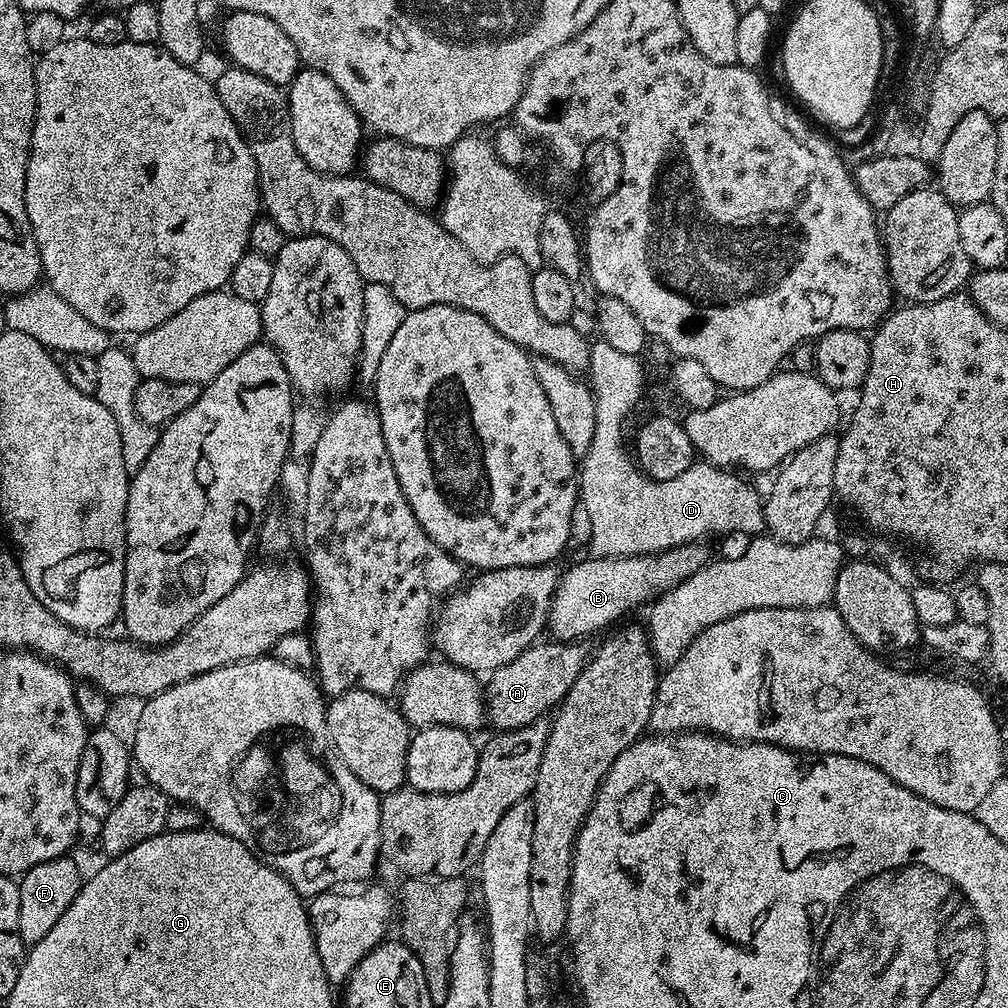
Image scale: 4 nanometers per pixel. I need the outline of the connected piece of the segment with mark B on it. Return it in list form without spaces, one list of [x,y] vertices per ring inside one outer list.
[[[695,542],[674,545],[673,548],[644,555],[578,561],[568,573],[565,571],[561,575],[560,582],[556,585],[556,593],[548,611],[547,631],[552,631],[557,641],[580,642],[585,639],[583,636],[611,629],[620,622],[615,620],[622,619],[631,608],[655,601],[705,568],[709,563],[708,552],[702,545],[704,544]]]

